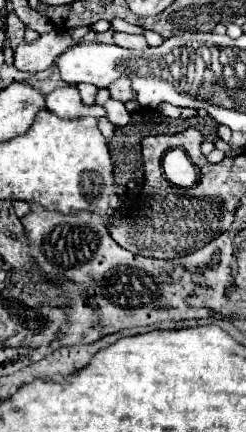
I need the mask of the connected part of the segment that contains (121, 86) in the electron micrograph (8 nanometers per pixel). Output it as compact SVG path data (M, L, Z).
M121 76L119 80L115 80L111 86L109 86L109 92L115 100L121 100L121 102L127 102L127 100L135 100L133 96L133 90L131 90L131 80L127 76Z

